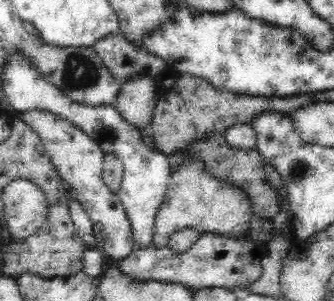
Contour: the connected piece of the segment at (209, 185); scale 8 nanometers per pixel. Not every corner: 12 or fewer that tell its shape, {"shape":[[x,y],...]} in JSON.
{"shape":[[185,153],[171,173],[152,243],[189,227],[239,238],[243,189]]}

